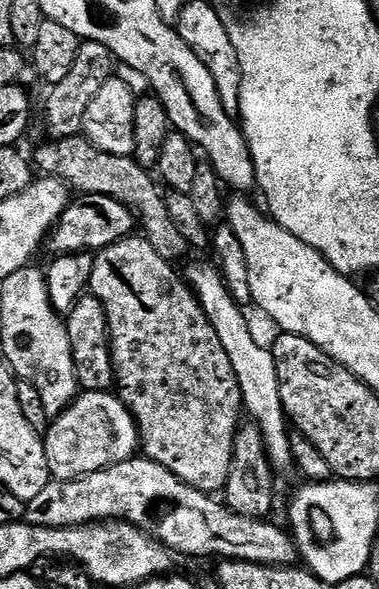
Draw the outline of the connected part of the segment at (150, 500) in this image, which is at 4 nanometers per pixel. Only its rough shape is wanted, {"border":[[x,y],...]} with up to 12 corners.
{"border":[[151,459],[56,479],[38,527],[131,523],[176,556],[266,567],[295,541]]}

